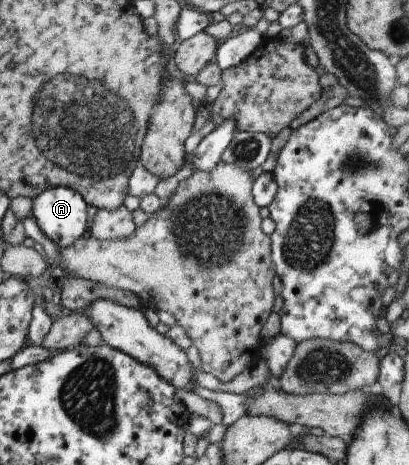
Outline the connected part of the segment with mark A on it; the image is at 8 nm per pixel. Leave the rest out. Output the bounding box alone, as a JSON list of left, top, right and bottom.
[32,188,87,248]

